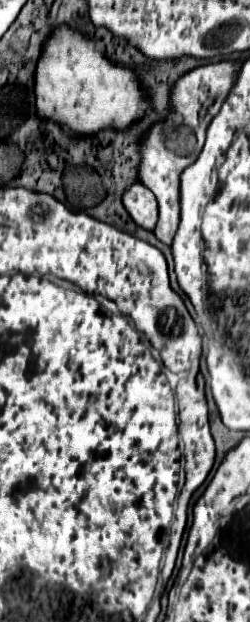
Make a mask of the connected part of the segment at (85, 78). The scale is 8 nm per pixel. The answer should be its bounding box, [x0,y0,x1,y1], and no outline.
[36,29,148,135]

